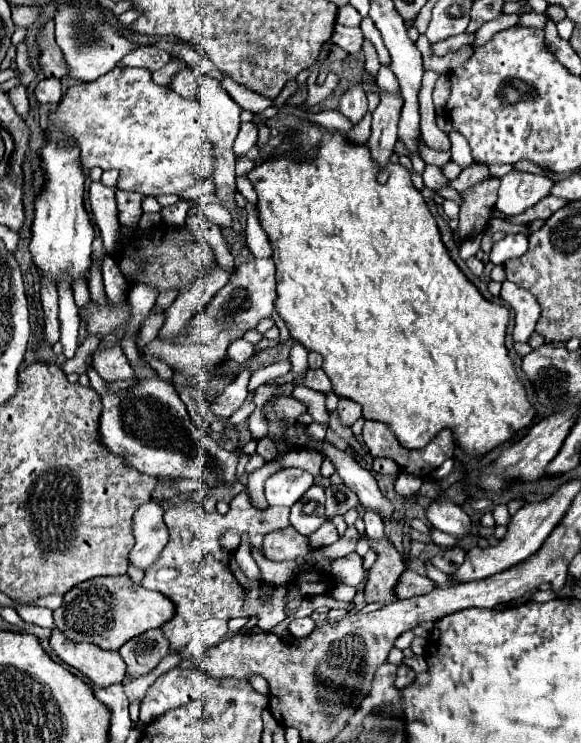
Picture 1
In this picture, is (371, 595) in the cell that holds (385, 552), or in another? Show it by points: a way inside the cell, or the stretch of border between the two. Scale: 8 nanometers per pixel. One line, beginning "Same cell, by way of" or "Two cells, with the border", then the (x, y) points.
Same cell, by way of (370, 593)

